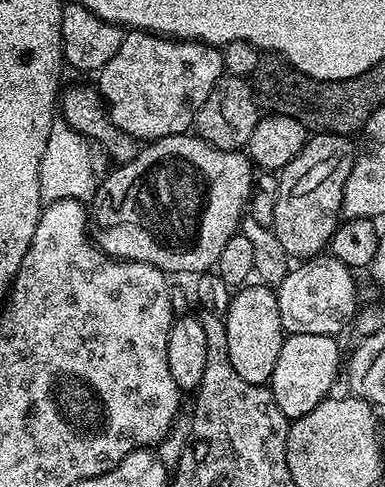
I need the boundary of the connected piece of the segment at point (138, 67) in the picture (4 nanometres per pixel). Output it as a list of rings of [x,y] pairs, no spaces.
[[[129,30],[125,34],[122,45],[110,61],[98,72],[98,90],[104,97],[108,116],[126,133],[133,135],[138,141],[151,141],[183,135],[195,124],[196,115],[202,109],[206,97],[210,97],[210,89],[225,74],[224,56],[217,48],[195,41],[169,39],[162,35],[153,35],[150,31]]]

